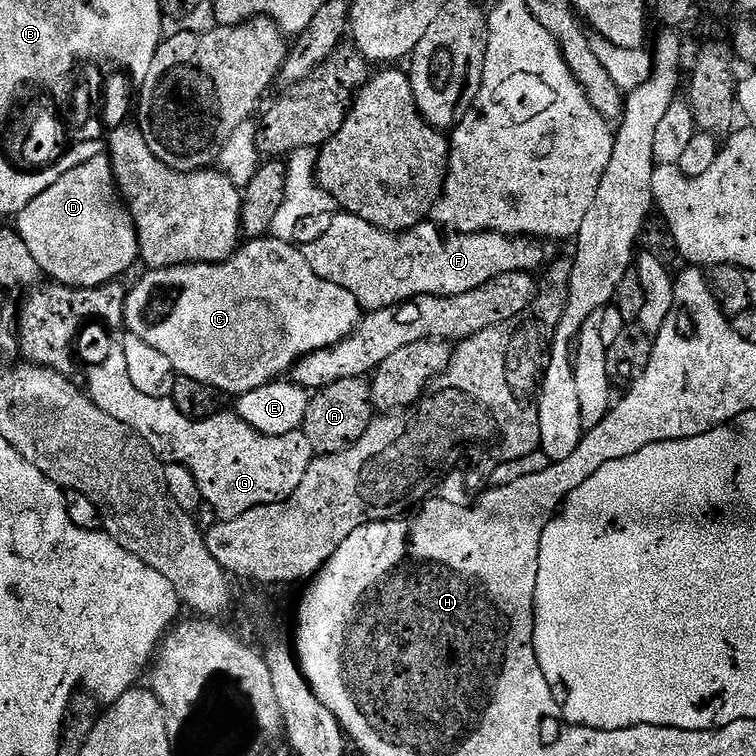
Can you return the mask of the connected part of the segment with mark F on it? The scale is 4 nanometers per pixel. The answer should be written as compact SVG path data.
M343 210L329 215L327 220L328 229L317 240L303 245L306 262L310 262L310 270L318 278L350 290L364 310L389 308L416 296L466 294L466 290L478 290L478 286L503 272L535 273L545 263L545 245L527 236L442 230L435 222L425 222L403 232L387 232Z

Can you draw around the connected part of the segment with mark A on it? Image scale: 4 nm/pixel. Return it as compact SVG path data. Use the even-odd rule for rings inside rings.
M365 377L342 378L330 386L319 389L309 399L302 431L310 442L313 453L341 452L350 447L371 426L374 419L374 401L371 383Z

